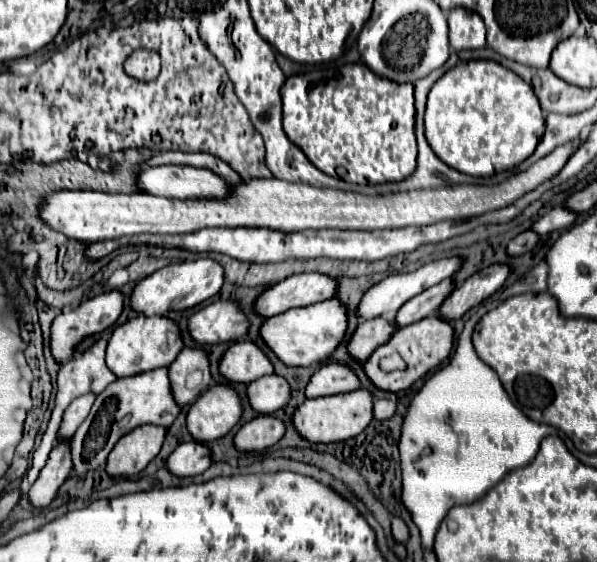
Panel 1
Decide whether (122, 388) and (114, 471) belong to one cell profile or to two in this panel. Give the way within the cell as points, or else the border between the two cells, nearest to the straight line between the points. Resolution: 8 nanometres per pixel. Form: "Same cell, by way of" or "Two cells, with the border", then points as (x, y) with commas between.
Two cells, with the border (106, 464), (108, 456), (111, 454), (113, 447), (119, 442), (119, 439), (122, 439), (123, 435), (127, 435), (127, 433), (134, 431), (138, 427)

